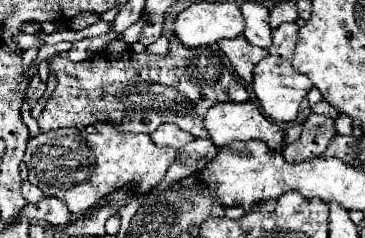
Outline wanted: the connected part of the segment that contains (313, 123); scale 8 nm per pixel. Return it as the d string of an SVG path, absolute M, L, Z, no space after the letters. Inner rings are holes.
M310 114L304 122L302 136L284 148L284 160L288 164L300 164L320 156L326 150L326 144L334 136L334 120L330 116Z

